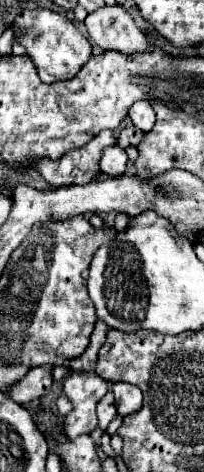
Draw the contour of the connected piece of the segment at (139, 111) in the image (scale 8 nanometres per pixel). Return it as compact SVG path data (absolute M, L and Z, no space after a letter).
M137 101L131 105L129 109L129 117L133 121L135 127L139 127L141 131L151 131L155 125L155 113L151 109L151 105L147 101Z

